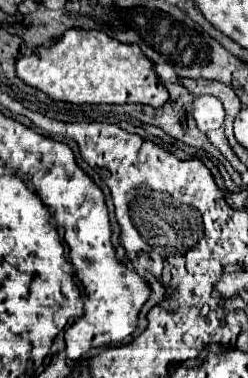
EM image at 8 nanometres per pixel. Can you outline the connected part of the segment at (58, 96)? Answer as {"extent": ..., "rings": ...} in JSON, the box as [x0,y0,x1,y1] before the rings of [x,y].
{"extent":[16,29,168,107],"rings":[[[68,29],[54,47],[38,47],[34,53],[24,55],[16,63],[18,77],[48,93],[56,101],[68,103],[142,103],[162,107],[168,101],[168,91],[154,71],[154,63],[142,55],[140,47],[120,43],[102,31]]]}

